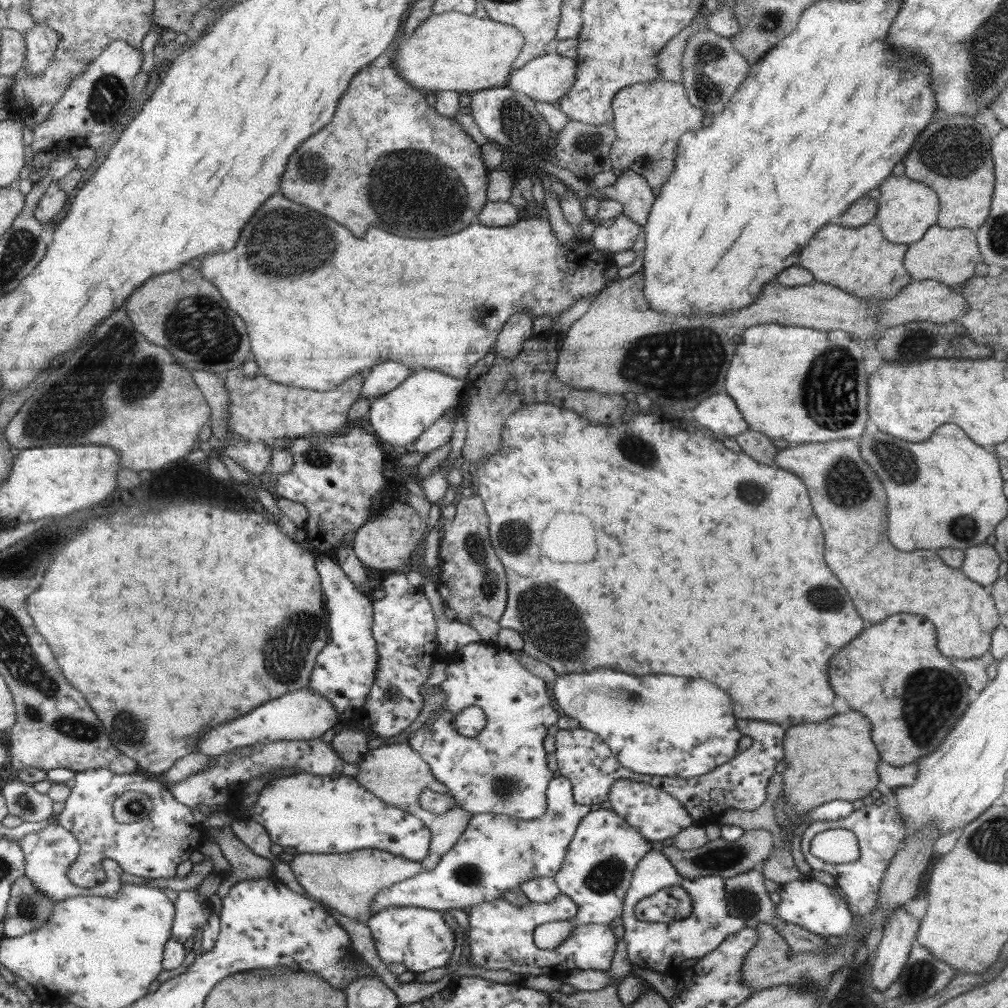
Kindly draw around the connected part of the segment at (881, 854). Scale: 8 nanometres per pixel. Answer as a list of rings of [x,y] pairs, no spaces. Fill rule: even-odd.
[[[872,803],[871,806],[863,805],[860,810],[854,810],[849,816],[840,820],[815,821],[810,823],[802,834],[800,844],[804,858],[812,870],[823,870],[827,871],[828,874],[832,874],[836,881],[836,887],[838,886],[840,891],[842,890],[846,894],[850,912],[856,914],[856,916],[866,916],[877,907],[880,882],[892,857],[896,854],[904,839],[905,826],[902,820],[900,820],[900,816],[898,816],[898,810],[892,808],[892,806],[888,806],[886,803],[882,803],[882,806],[876,806],[876,804]],[[833,828],[845,828],[856,835],[860,849],[858,860],[844,864],[832,864],[816,858],[809,851],[811,840],[815,834]]]

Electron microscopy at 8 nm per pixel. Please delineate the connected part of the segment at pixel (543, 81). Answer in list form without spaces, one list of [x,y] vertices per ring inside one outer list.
[[[543,54],[529,60],[520,69],[514,69],[509,76],[507,85],[512,90],[521,92],[531,99],[554,103],[560,100],[572,88],[575,81],[577,67],[575,60],[561,54]]]

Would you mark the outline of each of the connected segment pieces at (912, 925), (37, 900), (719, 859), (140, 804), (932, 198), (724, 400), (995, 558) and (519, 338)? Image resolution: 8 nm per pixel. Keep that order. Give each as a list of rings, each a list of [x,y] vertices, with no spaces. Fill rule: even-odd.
[[[904,905],[887,916],[870,978],[876,990],[884,991],[901,976],[918,931],[918,919]]]
[[[24,875],[18,878],[13,884],[10,893],[10,898],[7,904],[7,911],[3,920],[2,928],[4,936],[14,938],[35,931],[38,927],[43,927],[43,924],[52,916],[52,909],[58,900],[50,900],[45,894],[41,894],[34,883]]]
[[[750,827],[734,842],[719,837],[716,840],[708,841],[700,848],[693,848],[692,850],[680,850],[673,844],[665,843],[662,854],[668,858],[671,865],[682,877],[694,879],[702,876],[720,876],[726,880],[742,872],[748,872],[760,867],[765,859],[770,855],[774,855],[774,851],[772,833],[769,830]]]
[[[131,790],[117,796],[113,802],[113,816],[120,823],[145,820],[152,811],[152,801],[143,792]]]
[[[890,175],[880,186],[881,196],[877,200],[876,222],[883,235],[894,244],[910,245],[920,240],[926,230],[937,224],[939,215],[939,196],[925,184],[910,177]]]
[[[713,394],[692,409],[693,424],[711,430],[714,435],[726,434],[733,438],[750,429],[736,406],[727,394]]]
[[[984,542],[970,546],[964,552],[965,559],[960,569],[970,580],[983,587],[989,587],[997,581],[1001,560],[994,546]]]
[[[519,310],[511,316],[495,340],[495,356],[510,359],[520,354],[524,341],[533,335],[533,320],[529,310]]]

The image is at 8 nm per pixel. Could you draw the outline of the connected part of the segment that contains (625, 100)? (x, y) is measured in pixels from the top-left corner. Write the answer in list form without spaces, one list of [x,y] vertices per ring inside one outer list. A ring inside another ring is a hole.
[[[653,80],[619,90],[612,101],[616,140],[609,157],[610,170],[620,176],[625,170],[637,172],[654,189],[661,188],[674,170],[679,138],[688,131],[700,130],[705,111],[693,105],[680,82]]]

